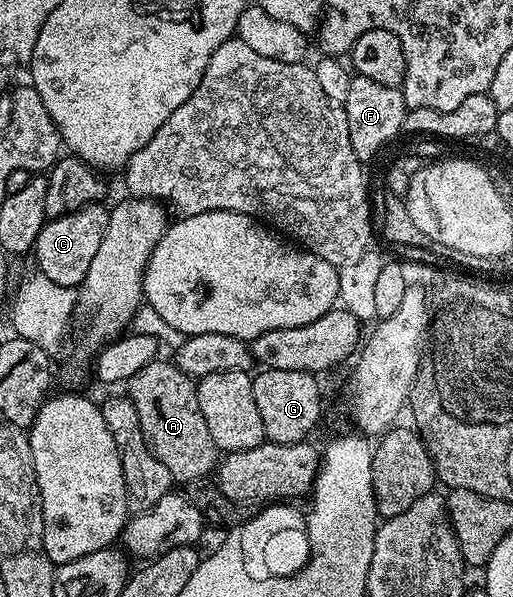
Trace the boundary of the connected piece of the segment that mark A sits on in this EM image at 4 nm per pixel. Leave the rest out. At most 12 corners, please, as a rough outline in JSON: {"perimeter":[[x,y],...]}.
{"perimeter":[[173,362],[133,372],[128,398],[171,480],[220,462],[195,380]]}

